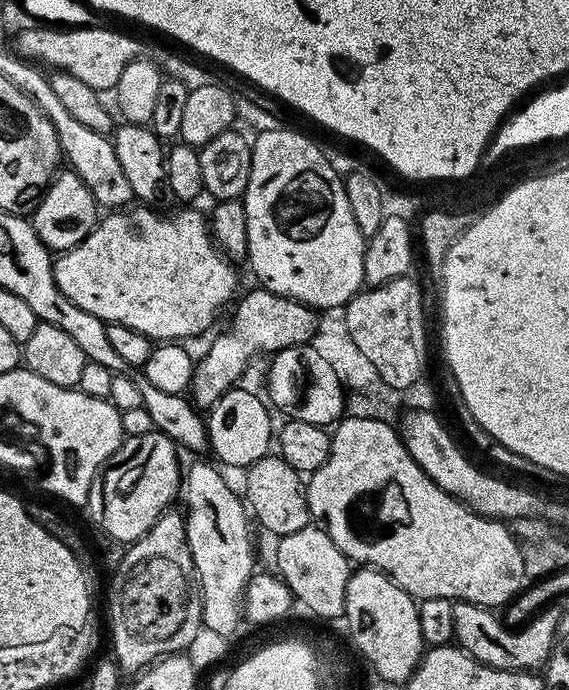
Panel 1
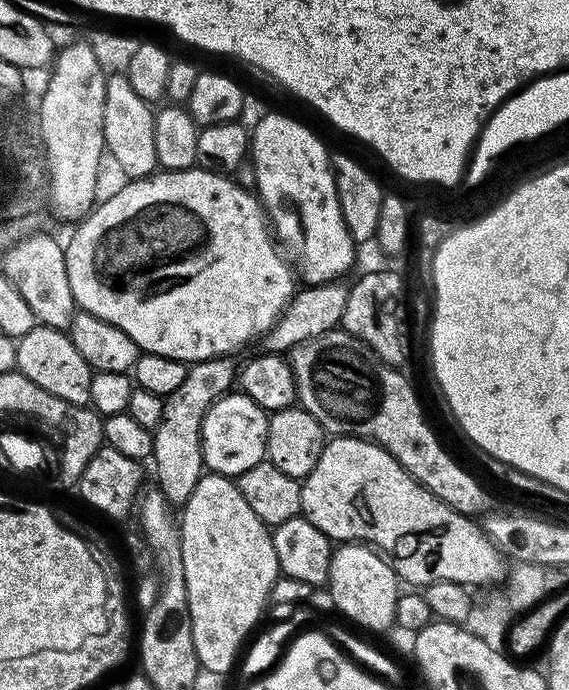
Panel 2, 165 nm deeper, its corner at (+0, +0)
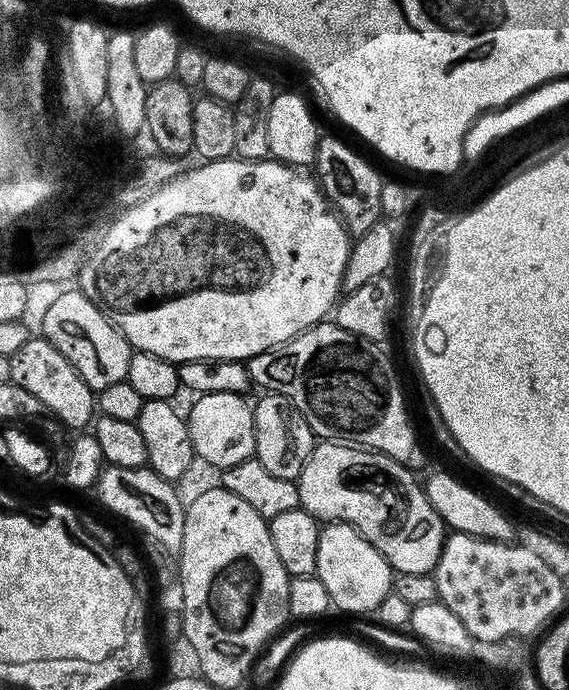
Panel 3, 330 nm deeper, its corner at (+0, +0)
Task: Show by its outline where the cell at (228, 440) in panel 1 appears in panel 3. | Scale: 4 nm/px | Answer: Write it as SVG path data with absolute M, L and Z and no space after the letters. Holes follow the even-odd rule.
M238 392L197 395L193 399L196 401L193 402L192 409L186 412L192 451L215 470L238 466L238 462L246 462L255 457L252 404L244 399Z

